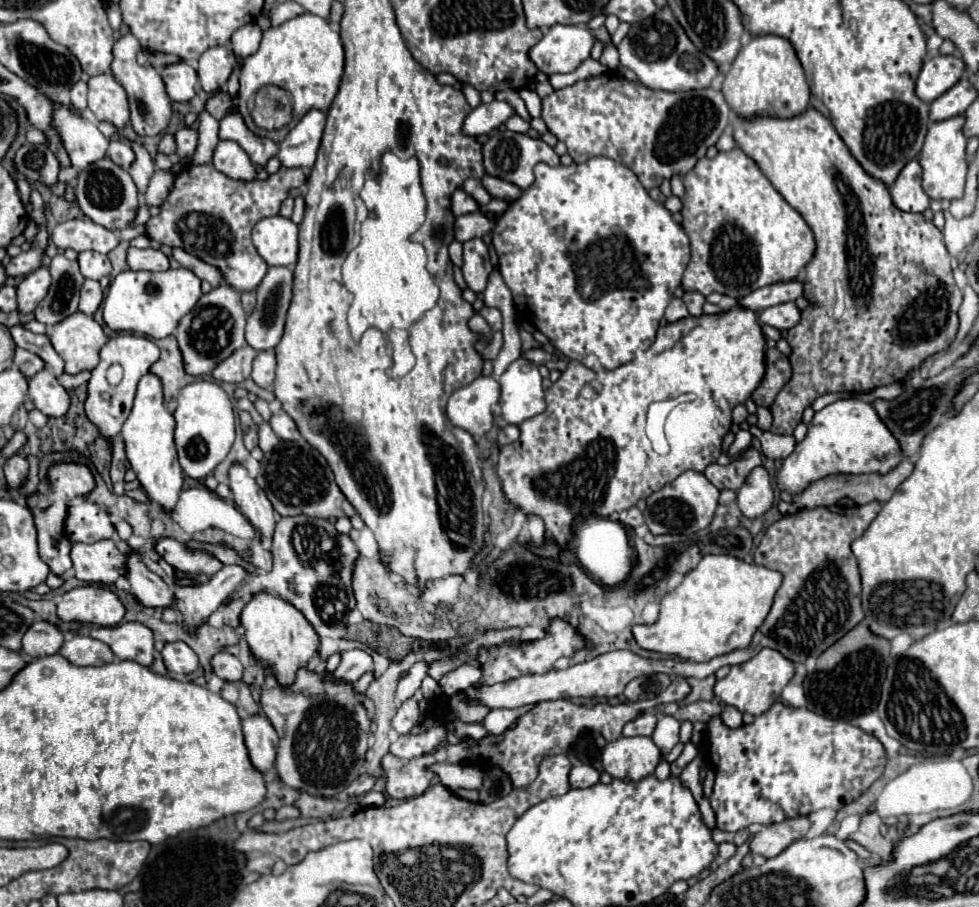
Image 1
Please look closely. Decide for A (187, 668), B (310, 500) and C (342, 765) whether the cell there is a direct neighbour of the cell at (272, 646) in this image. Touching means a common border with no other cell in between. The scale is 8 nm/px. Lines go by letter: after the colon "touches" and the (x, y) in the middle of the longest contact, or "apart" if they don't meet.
A: apart
B: apart
C: touches (278, 682)

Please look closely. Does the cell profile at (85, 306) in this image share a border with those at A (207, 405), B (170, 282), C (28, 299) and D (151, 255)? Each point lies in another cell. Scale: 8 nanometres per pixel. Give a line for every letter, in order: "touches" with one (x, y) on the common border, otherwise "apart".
A: apart
B: touches (103, 300)
C: apart
D: apart

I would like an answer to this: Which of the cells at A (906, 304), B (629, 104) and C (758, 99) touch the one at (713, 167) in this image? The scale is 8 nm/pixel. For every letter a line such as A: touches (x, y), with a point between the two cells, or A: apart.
A: touches (784, 200)
B: touches (693, 166)
C: apart

